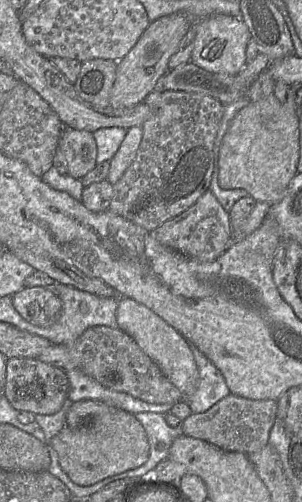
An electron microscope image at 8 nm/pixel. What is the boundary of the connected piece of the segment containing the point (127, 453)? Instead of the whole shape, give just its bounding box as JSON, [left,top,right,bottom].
[50,409,150,486]

